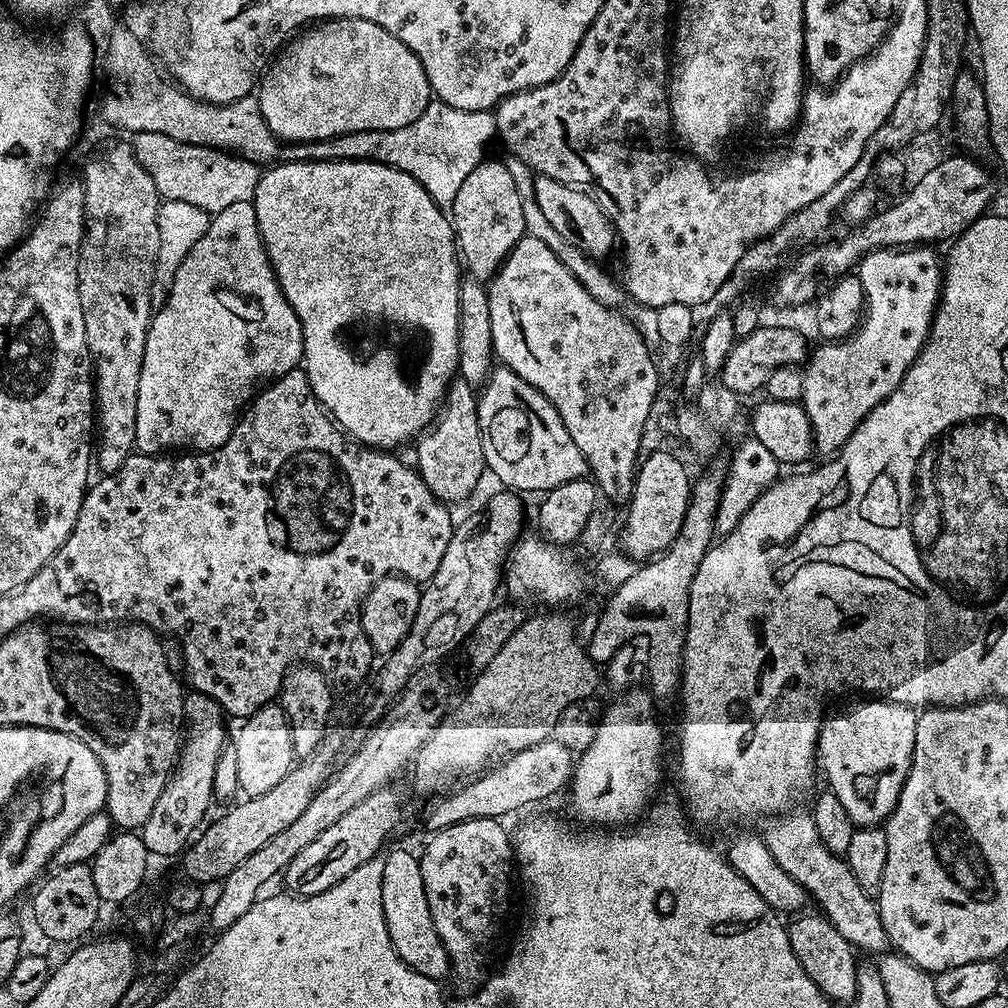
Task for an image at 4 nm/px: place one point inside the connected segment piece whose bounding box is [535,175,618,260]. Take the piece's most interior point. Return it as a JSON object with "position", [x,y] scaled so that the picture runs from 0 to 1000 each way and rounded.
{"position":[570,211]}

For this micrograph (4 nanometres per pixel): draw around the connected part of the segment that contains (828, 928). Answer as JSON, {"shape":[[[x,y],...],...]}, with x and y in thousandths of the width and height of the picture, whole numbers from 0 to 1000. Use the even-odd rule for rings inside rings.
{"shape":[[[809,904],[801,905],[787,908],[786,917],[784,913],[781,918],[784,942],[788,942],[788,950],[792,950],[792,958],[800,962],[804,974],[812,978],[814,986],[830,997],[840,997],[849,988],[850,941],[846,940],[843,935],[839,935],[839,931],[835,931],[831,923],[827,923],[827,919],[816,907],[811,907]]]}

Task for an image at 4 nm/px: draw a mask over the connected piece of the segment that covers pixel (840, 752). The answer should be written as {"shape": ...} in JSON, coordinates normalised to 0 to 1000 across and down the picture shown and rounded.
{"shape":[[[853,692],[850,698],[820,711],[813,720],[812,758],[821,769],[820,781],[835,796],[846,818],[873,819],[889,804],[895,780],[905,763],[910,703],[872,692]]]}

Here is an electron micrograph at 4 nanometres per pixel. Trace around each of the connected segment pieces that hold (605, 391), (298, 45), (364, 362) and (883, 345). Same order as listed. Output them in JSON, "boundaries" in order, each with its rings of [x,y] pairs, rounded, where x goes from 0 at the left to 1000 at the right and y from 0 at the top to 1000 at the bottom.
{"boundaries":[[[[523,232],[513,240],[500,263],[492,269],[492,273],[483,283],[483,288],[486,296],[486,327],[490,331],[492,357],[499,364],[510,367],[516,375],[522,375],[522,379],[526,379],[526,383],[530,383],[535,389],[542,391],[542,395],[546,395],[546,399],[552,404],[558,415],[562,432],[569,435],[569,442],[573,442],[573,446],[577,446],[585,465],[586,475],[591,477],[592,485],[598,491],[600,488],[604,492],[600,492],[604,497],[612,498],[611,496],[614,496],[617,502],[622,501],[627,494],[627,481],[631,475],[633,457],[636,455],[634,436],[637,435],[638,423],[641,415],[644,414],[645,403],[649,402],[651,389],[657,380],[656,371],[654,373],[651,370],[651,361],[647,358],[648,346],[643,338],[639,337],[635,328],[621,316],[619,311],[611,309],[610,306],[602,306],[597,300],[593,300],[593,296],[589,296],[585,292],[585,288],[581,288],[581,284],[577,284],[577,280],[556,259],[554,252],[550,252],[550,248],[546,248],[546,244],[542,244],[542,240],[534,240],[534,236]]],[[[338,16],[326,18],[302,31],[279,47],[256,84],[264,124],[278,140],[307,143],[348,131],[395,129],[407,125],[430,98],[431,92],[419,62],[403,45],[395,42],[391,34],[379,30],[379,26],[359,18]]],[[[300,159],[271,163],[263,166],[258,174],[258,181],[255,185],[252,201],[254,203],[254,215],[256,216],[258,231],[262,236],[262,246],[265,247],[266,255],[270,260],[270,266],[274,269],[274,275],[278,280],[278,287],[298,316],[300,331],[302,332],[302,356],[300,358],[300,364],[306,370],[308,383],[312,387],[315,399],[350,437],[364,440],[366,444],[393,446],[396,440],[401,440],[404,437],[406,438],[412,438],[432,418],[440,400],[440,393],[444,390],[444,384],[448,382],[449,376],[454,369],[454,288],[456,287],[456,279],[458,277],[458,271],[456,271],[456,266],[458,270],[458,262],[454,257],[452,231],[445,211],[433,202],[431,196],[427,196],[427,192],[423,190],[420,185],[411,177],[407,177],[407,173],[403,173],[386,163],[377,163],[373,159],[328,159],[327,161]]],[[[898,244],[892,248],[888,246],[879,246],[872,250],[865,250],[858,254],[851,263],[851,273],[854,282],[857,285],[857,309],[852,324],[845,332],[836,337],[826,337],[824,339],[814,340],[814,345],[807,344],[804,352],[797,362],[798,382],[796,383],[796,400],[800,411],[804,415],[804,423],[806,424],[806,439],[811,449],[814,448],[817,454],[824,453],[832,448],[833,443],[840,438],[843,431],[847,431],[849,424],[857,418],[859,411],[863,411],[869,403],[883,391],[887,391],[887,387],[895,379],[895,375],[899,371],[899,367],[903,367],[903,363],[911,355],[911,351],[917,345],[917,340],[921,337],[921,329],[925,325],[925,314],[929,313],[929,304],[933,301],[933,287],[935,285],[935,258],[925,251],[926,247],[921,244]]]]}

